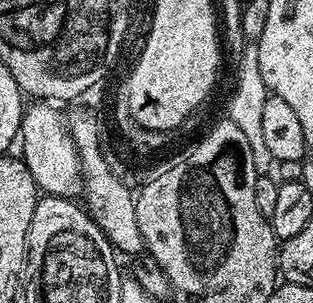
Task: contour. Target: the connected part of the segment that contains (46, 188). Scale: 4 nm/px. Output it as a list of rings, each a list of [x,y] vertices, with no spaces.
[[[32,102],[25,107],[20,124],[20,154],[41,193],[76,198],[82,192],[80,159],[76,154],[76,144],[72,141],[65,117],[62,112],[60,116],[56,108],[59,107],[48,102]]]

